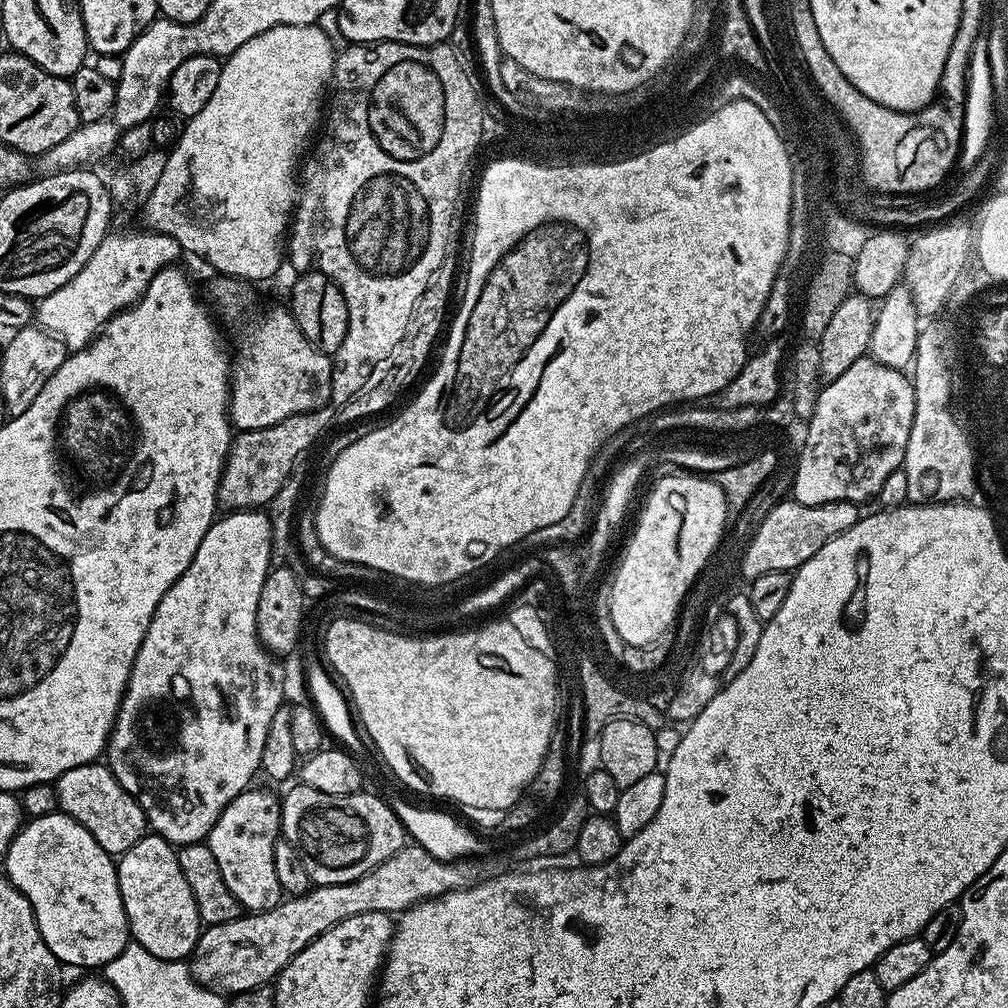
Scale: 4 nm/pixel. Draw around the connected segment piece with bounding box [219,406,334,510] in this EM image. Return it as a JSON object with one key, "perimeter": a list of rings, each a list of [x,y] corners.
{"perimeter":[[[331,407],[319,408],[317,412],[294,414],[274,426],[262,430],[235,433],[228,461],[220,475],[221,505],[228,510],[260,510],[268,506],[288,476],[297,471],[296,459],[323,434],[328,423],[334,420]]]}

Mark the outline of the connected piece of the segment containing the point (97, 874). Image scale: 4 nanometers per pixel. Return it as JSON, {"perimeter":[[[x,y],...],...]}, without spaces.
{"perimeter":[[[62,811],[51,812],[45,816],[31,817],[20,825],[20,830],[10,842],[9,850],[2,861],[3,875],[30,902],[42,942],[50,946],[50,954],[61,965],[84,970],[100,970],[130,943],[128,919],[122,906],[122,894],[118,890],[116,860],[98,842],[86,826],[78,823],[74,817]]]}

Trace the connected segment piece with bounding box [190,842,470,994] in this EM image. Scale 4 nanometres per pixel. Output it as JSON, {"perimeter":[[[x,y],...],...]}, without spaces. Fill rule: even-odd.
{"perimeter":[[[415,843],[398,850],[386,862],[382,862],[374,870],[362,874],[354,882],[342,882],[341,884],[321,884],[304,893],[303,896],[294,896],[281,899],[280,905],[269,912],[255,914],[242,914],[237,920],[222,922],[221,924],[207,925],[201,931],[196,949],[190,957],[192,976],[213,992],[221,994],[235,994],[237,992],[249,992],[255,988],[271,985],[278,973],[284,969],[294,958],[298,950],[310,946],[314,938],[318,938],[326,930],[330,930],[338,922],[346,918],[354,918],[354,914],[363,912],[386,912],[389,914],[403,914],[414,905],[423,900],[435,900],[436,897],[453,892],[455,888],[465,887],[469,883],[467,863],[439,860],[434,855],[419,847]]]}

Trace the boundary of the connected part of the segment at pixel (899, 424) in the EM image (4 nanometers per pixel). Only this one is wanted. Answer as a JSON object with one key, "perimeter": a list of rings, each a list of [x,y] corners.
{"perimeter":[[[870,356],[858,359],[844,374],[829,381],[817,395],[814,414],[808,421],[805,442],[799,449],[796,472],[792,474],[792,498],[804,506],[820,506],[842,500],[864,504],[870,498],[875,499],[887,475],[904,463],[915,409],[913,384],[907,373],[879,364]]]}

